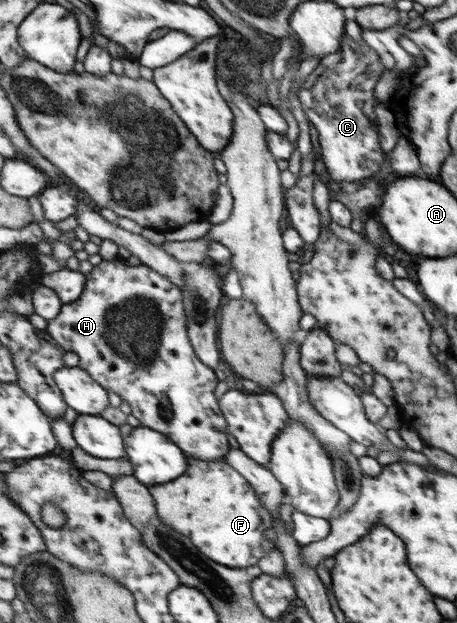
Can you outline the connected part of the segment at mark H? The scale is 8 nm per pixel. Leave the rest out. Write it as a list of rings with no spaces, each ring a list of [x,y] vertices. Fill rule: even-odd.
[[[124,256],[118,260],[102,261],[95,266],[92,273],[87,277],[88,280],[83,294],[72,303],[63,304],[58,317],[55,317],[48,322],[46,330],[49,334],[67,352],[72,352],[80,356],[81,360],[79,366],[84,368],[95,381],[98,381],[102,387],[113,391],[121,399],[127,401],[131,407],[131,414],[139,420],[140,425],[151,427],[156,431],[160,431],[160,433],[167,434],[176,445],[180,446],[180,449],[184,451],[189,459],[192,457],[194,460],[204,460],[210,463],[224,459],[231,448],[230,441],[228,441],[228,435],[226,435],[226,433],[229,433],[229,423],[220,407],[219,399],[216,399],[216,395],[214,395],[214,391],[216,391],[216,387],[218,387],[218,377],[216,377],[214,370],[199,358],[195,352],[195,347],[192,345],[191,339],[189,338],[189,331],[187,328],[189,319],[187,318],[187,312],[185,311],[183,291],[181,288],[175,283],[172,283],[171,279],[168,279],[159,271],[156,271],[147,265],[140,263],[137,266],[128,266],[128,264],[125,264]]]

